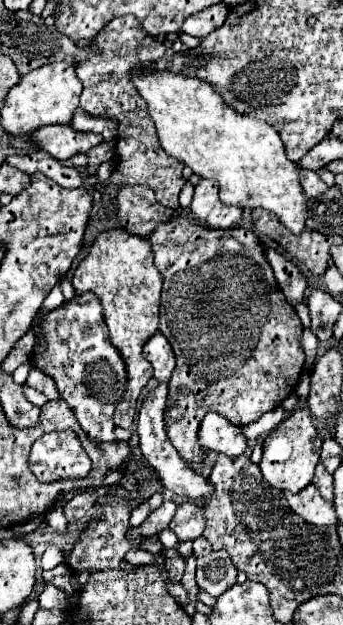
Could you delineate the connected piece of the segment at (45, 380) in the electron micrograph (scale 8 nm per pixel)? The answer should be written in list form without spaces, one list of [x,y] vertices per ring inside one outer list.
[[[32,368],[32,370],[30,370],[26,384],[28,384],[30,388],[34,388],[34,390],[42,392],[48,400],[58,400],[58,398],[60,398],[60,394],[58,394],[58,390],[56,390],[54,380],[52,380],[50,376],[46,376],[44,372],[40,372],[38,368]]]

